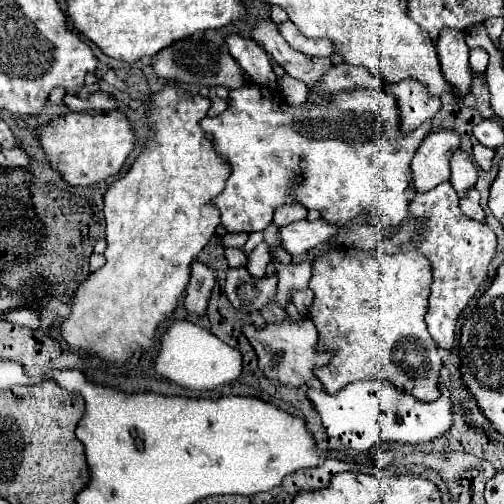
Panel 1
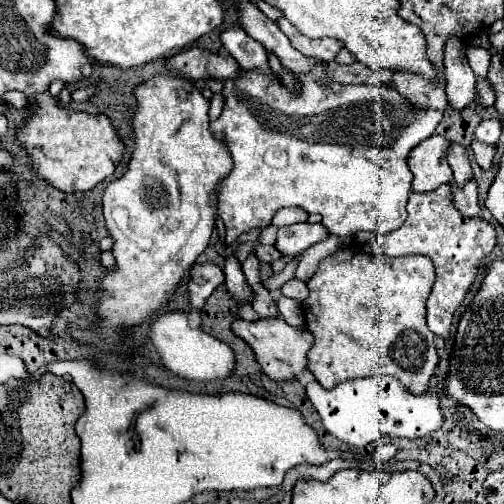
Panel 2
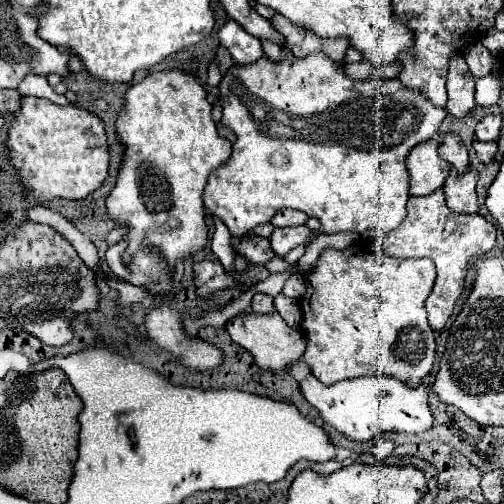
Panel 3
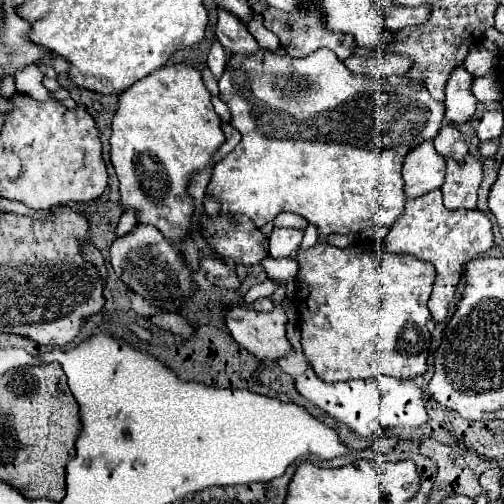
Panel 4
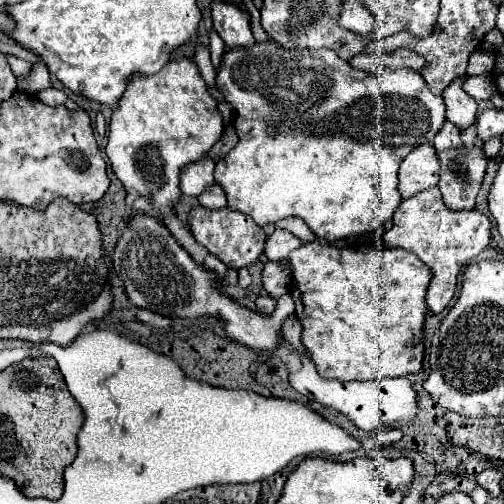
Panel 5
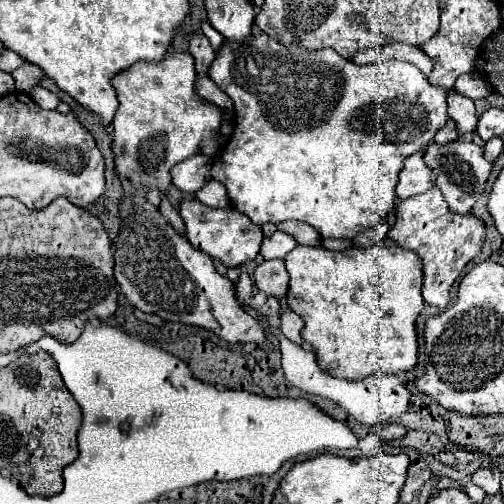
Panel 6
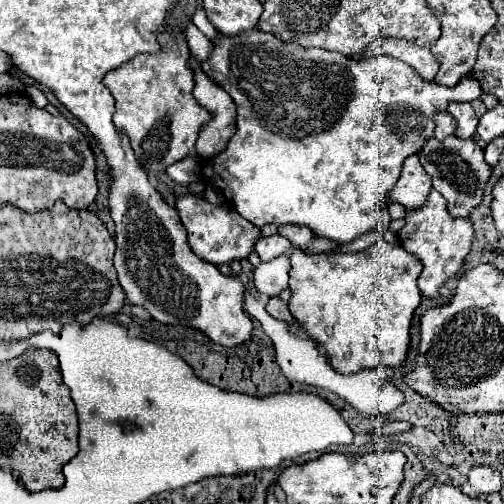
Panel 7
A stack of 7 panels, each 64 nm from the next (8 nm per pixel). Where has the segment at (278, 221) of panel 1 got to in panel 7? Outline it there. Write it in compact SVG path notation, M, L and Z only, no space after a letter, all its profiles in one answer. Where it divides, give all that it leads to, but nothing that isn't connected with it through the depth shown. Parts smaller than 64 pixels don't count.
M292 224L280 226L280 228L278 228L278 234L284 236L284 238L288 238L288 240L290 240L294 246L298 246L298 248L306 246L306 244L314 238L314 234L312 234L308 228L304 228L304 226L292 226Z

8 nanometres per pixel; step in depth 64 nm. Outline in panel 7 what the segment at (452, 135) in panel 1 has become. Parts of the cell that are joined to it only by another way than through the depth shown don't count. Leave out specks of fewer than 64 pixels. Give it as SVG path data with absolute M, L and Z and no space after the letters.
M414 154L402 164L402 174L394 190L390 190L390 198L392 202L402 204L406 212L412 212L412 208L420 208L420 204L424 204L430 190L432 190L432 180L426 174L426 170L420 166L418 156Z

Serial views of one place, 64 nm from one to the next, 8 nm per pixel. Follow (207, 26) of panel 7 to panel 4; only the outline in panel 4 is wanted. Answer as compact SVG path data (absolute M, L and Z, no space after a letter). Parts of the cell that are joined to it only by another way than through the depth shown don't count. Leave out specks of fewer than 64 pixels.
M214 40L212 48L210 48L210 54L208 54L208 66L210 66L210 70L212 70L212 74L214 74L216 78L222 76L224 66L226 66L226 52L224 52L224 48L222 48L222 44L220 44L218 40Z

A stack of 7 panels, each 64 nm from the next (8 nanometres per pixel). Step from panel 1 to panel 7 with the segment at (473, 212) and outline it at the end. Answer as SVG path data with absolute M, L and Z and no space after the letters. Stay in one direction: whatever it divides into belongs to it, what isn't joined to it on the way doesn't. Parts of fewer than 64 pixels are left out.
M434 136L424 142L420 148L420 164L430 174L434 190L438 190L446 198L446 208L452 218L466 218L470 212L482 202L486 180L490 178L492 168L484 160L482 148L472 140L460 140L456 136L448 136L444 140L436 140Z

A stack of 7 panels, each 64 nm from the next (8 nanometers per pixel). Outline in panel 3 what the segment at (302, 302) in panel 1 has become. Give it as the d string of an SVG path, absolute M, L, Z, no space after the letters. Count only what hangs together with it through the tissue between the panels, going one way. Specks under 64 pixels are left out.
M296 272L296 274L292 274L292 276L286 280L282 292L284 292L284 296L288 296L288 298L300 298L300 296L304 294L304 290L306 290L304 276L302 276L300 272Z

